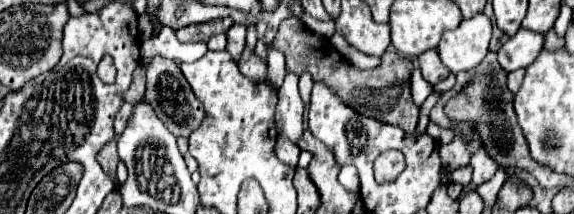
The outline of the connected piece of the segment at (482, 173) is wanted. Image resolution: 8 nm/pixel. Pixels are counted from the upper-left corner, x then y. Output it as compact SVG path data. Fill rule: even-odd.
M483 148L477 150L471 158L471 166L473 166L473 180L471 180L471 188L487 182L493 178L493 174L497 172L497 162L493 162L493 158L489 158L489 154L483 150Z

